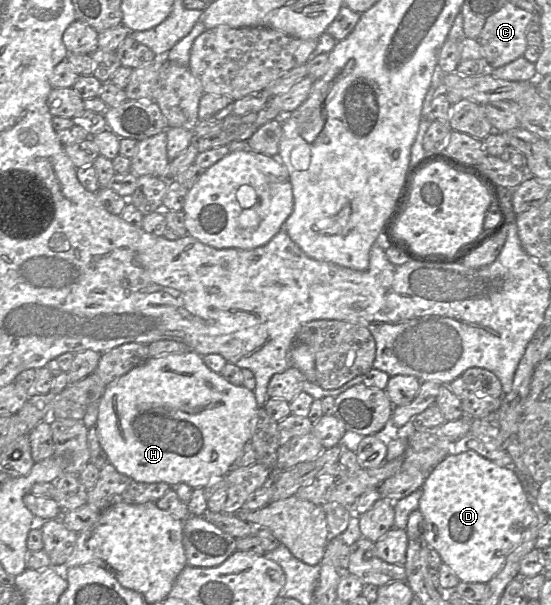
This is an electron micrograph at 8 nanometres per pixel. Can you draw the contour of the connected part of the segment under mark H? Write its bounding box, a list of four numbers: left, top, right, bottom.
[96,351,258,488]

